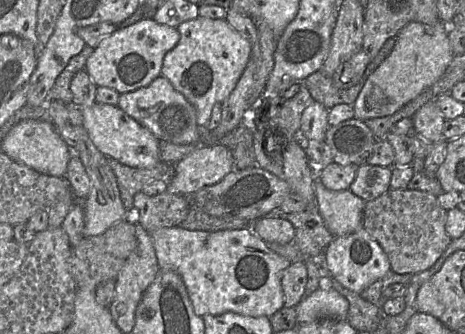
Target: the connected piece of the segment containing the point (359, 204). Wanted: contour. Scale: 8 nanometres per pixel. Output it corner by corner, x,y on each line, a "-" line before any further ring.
315,172
314,191
317,209
333,237
346,236
363,226
363,211
366,202
349,189
332,191
319,181

